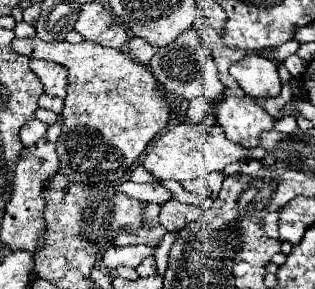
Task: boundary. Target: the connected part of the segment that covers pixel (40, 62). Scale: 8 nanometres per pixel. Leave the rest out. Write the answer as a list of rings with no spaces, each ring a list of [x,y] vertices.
[[[30,59],[30,69],[42,81],[46,95],[60,97],[60,99],[66,97],[66,75],[68,75],[68,71],[62,65],[50,63],[44,59]]]

